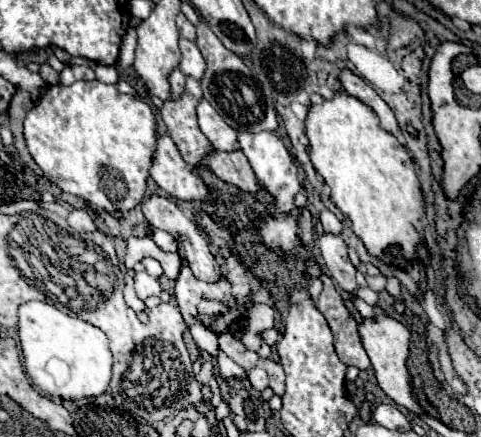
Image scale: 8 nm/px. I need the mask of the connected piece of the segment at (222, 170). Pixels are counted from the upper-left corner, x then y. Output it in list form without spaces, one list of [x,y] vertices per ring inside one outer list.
[[[211,149],[205,159],[203,159],[205,167],[215,173],[221,181],[237,185],[243,191],[249,191],[257,201],[269,203],[271,205],[271,197],[269,193],[265,193],[259,185],[257,179],[253,175],[253,169],[249,167],[247,157],[243,155],[241,149],[235,151],[219,151],[219,149]]]

